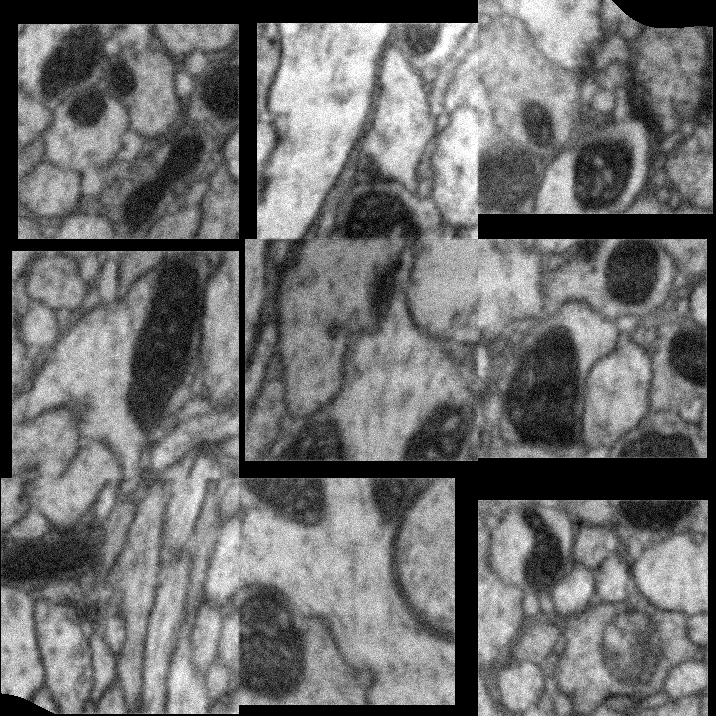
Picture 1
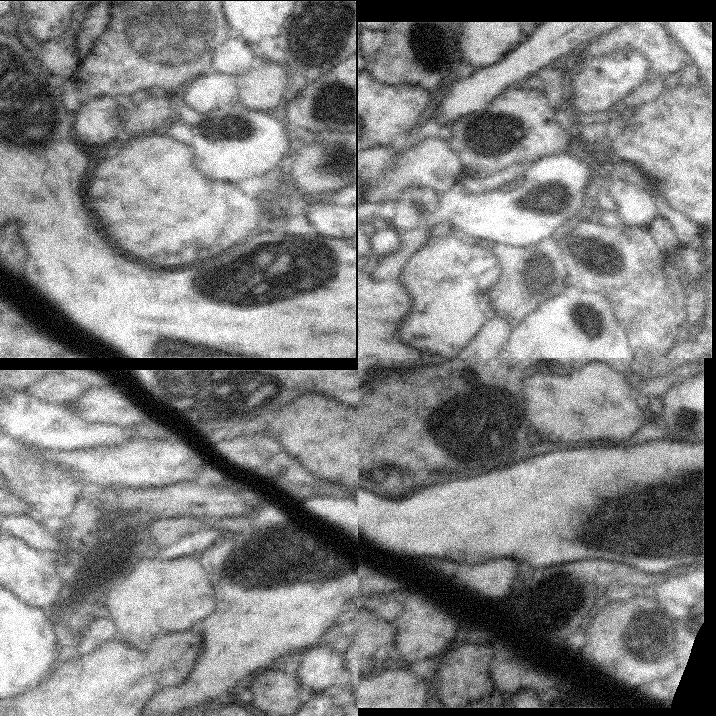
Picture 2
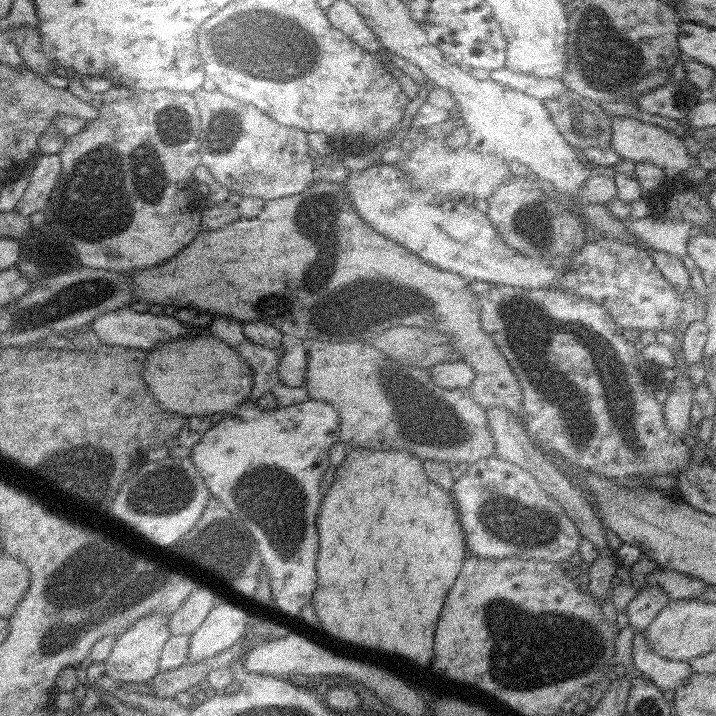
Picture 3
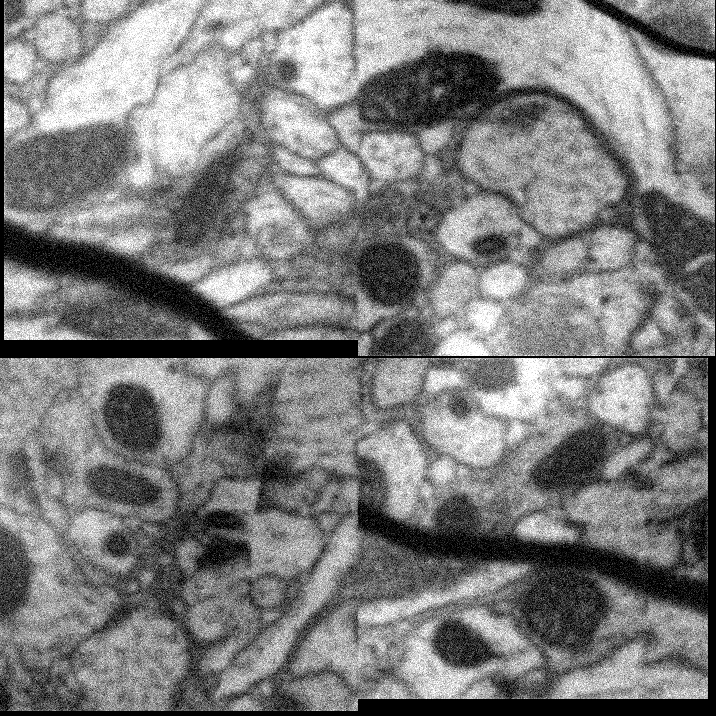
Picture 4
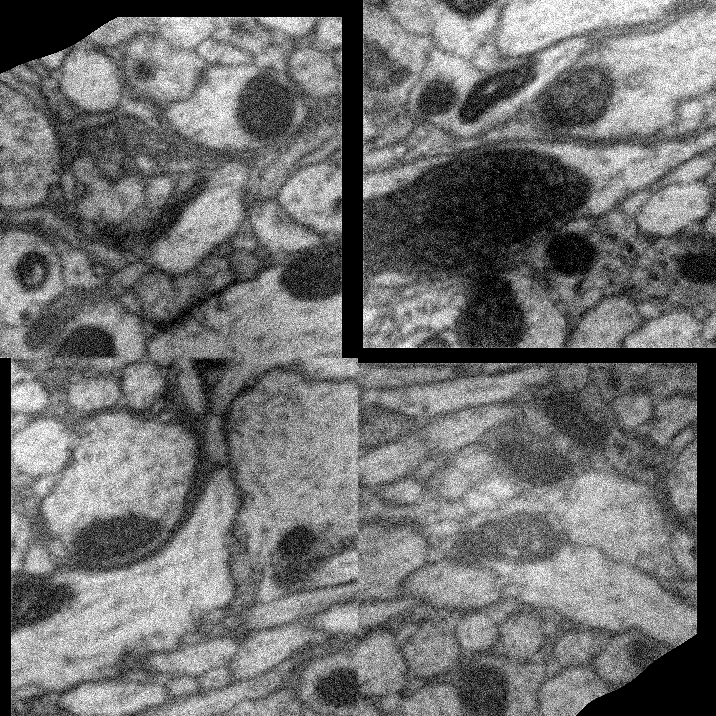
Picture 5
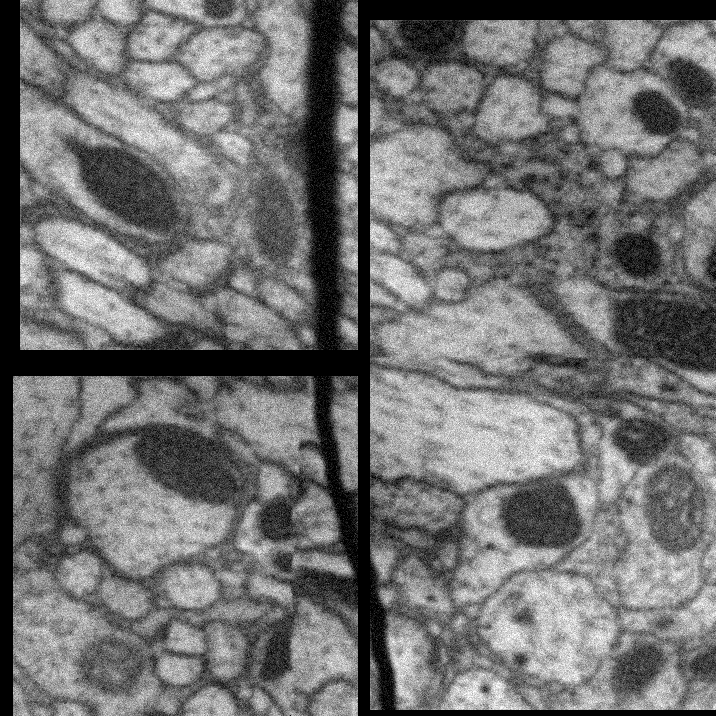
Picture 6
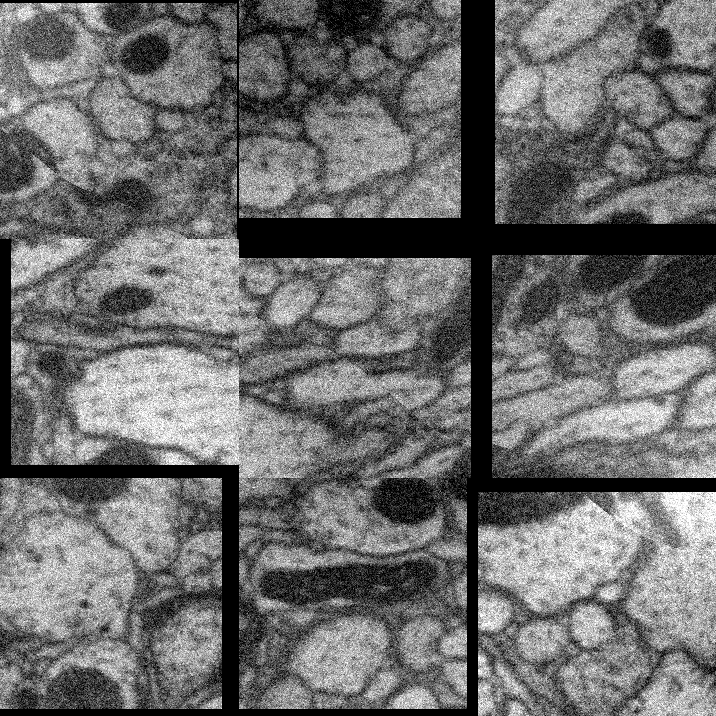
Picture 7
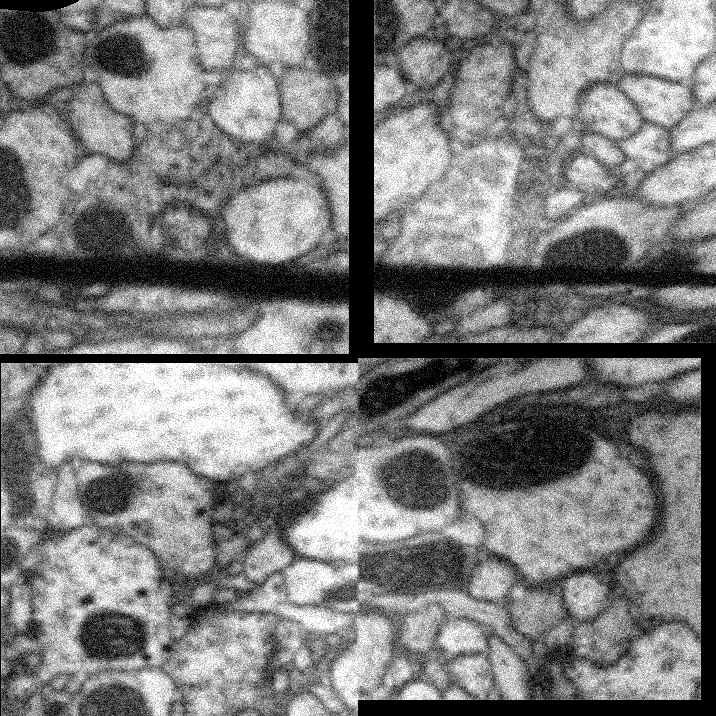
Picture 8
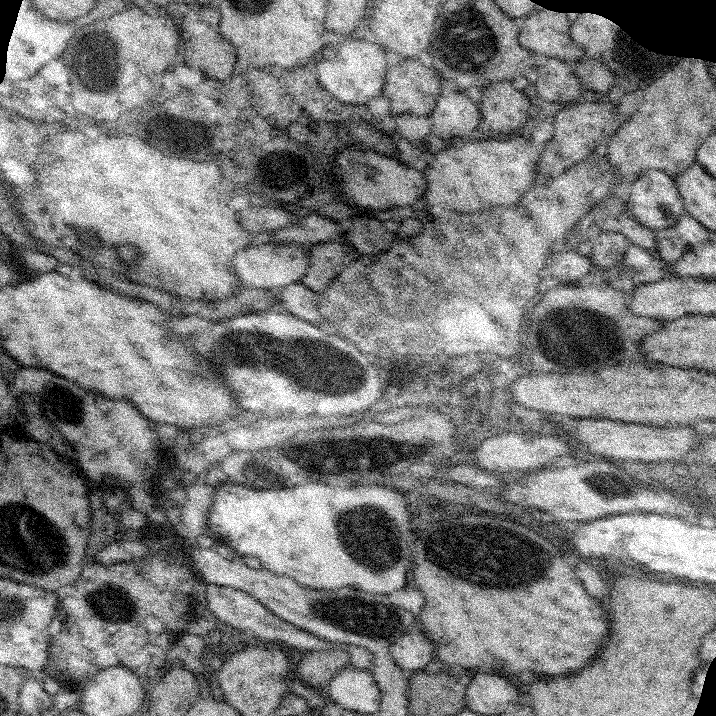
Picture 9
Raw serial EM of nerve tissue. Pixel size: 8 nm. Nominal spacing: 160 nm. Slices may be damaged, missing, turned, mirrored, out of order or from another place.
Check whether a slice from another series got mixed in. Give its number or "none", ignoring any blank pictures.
3

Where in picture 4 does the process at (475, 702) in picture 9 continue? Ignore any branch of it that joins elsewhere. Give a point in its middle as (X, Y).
(611, 248)

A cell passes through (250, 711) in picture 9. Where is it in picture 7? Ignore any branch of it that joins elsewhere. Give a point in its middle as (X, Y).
(340, 657)

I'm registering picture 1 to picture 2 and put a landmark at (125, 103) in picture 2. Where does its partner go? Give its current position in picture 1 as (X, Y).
(548, 667)

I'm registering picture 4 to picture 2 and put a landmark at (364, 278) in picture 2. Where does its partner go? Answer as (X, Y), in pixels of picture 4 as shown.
(350, 459)

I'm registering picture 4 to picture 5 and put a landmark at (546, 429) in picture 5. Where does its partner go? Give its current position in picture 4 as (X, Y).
(149, 251)

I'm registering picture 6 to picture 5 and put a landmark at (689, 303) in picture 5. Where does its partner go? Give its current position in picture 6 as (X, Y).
(575, 136)

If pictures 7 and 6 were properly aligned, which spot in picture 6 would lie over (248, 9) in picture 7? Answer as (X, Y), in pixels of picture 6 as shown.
(543, 65)

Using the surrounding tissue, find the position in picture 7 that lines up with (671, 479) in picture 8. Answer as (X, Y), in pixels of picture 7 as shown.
(699, 532)

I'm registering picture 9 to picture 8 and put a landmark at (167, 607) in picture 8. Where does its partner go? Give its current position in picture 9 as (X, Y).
(89, 531)

